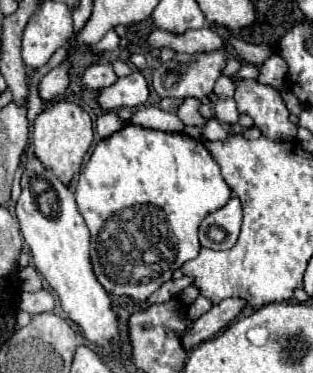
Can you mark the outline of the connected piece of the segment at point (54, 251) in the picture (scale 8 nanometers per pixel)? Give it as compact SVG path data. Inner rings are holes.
M33 148L23 152L21 168L23 168L23 176L21 176L23 192L17 200L17 218L21 224L21 234L29 244L35 268L57 292L61 300L61 308L81 328L83 336L89 342L97 344L103 352L113 354L113 346L109 344L117 336L117 316L111 308L109 294L93 274L89 260L89 228L75 206L75 194L51 170L45 170L45 166L41 166L41 160L33 154ZM33 178L47 180L51 192L35 194L31 190Z

